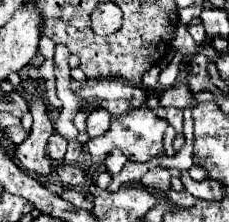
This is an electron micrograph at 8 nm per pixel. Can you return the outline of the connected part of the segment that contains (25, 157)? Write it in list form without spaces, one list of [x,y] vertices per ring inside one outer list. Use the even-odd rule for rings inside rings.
[[[37,94],[31,98],[31,116],[33,116],[33,128],[29,132],[29,138],[17,146],[17,160],[19,164],[41,178],[49,178],[53,172],[51,158],[47,152],[47,140],[53,134],[53,124],[47,116],[47,104],[43,94]]]

